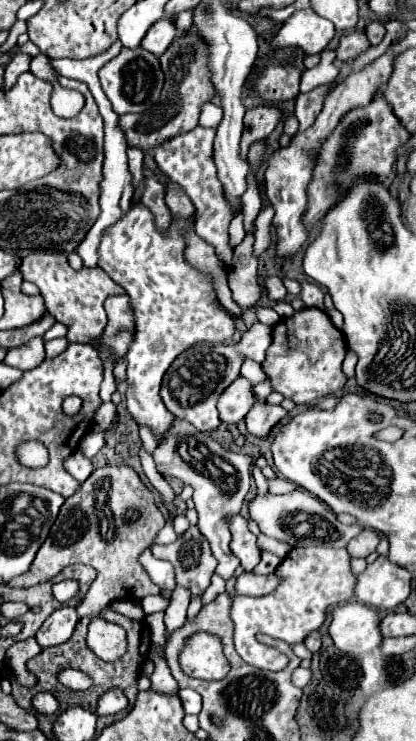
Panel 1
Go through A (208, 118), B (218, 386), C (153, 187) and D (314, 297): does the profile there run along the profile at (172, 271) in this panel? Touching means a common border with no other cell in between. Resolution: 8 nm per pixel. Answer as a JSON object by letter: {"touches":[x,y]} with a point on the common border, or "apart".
{"A":"apart","B":{"touches":[174,361]},"C":{"touches":[154,218]},"D":"apart"}

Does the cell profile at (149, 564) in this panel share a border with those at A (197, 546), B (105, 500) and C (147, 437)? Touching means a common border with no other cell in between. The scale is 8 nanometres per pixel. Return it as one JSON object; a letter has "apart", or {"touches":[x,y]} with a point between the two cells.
{"A":{"touches":[165,560]},"B":{"touches":[147,571]},"C":"apart"}

